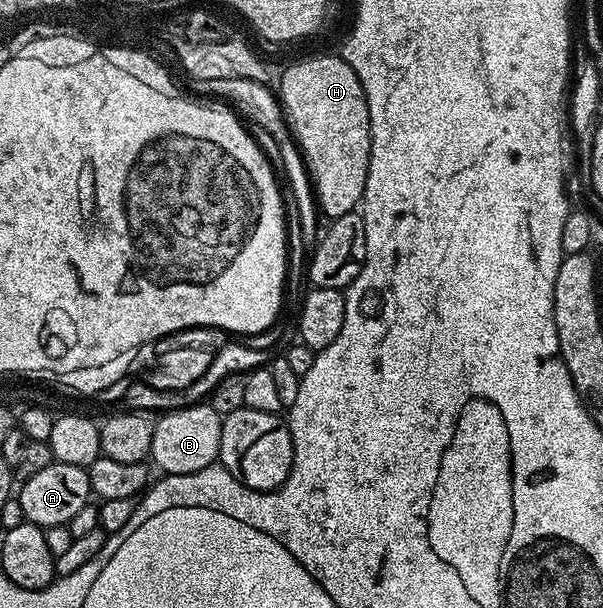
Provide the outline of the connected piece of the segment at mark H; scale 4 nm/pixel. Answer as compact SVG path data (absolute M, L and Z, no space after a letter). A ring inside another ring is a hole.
M338 54L310 56L307 60L298 60L295 64L288 65L282 76L280 103L284 109L285 121L297 141L306 171L309 172L313 198L321 215L333 218L355 211L362 202L370 165L370 107L360 78L352 66L348 66L348 62Z

